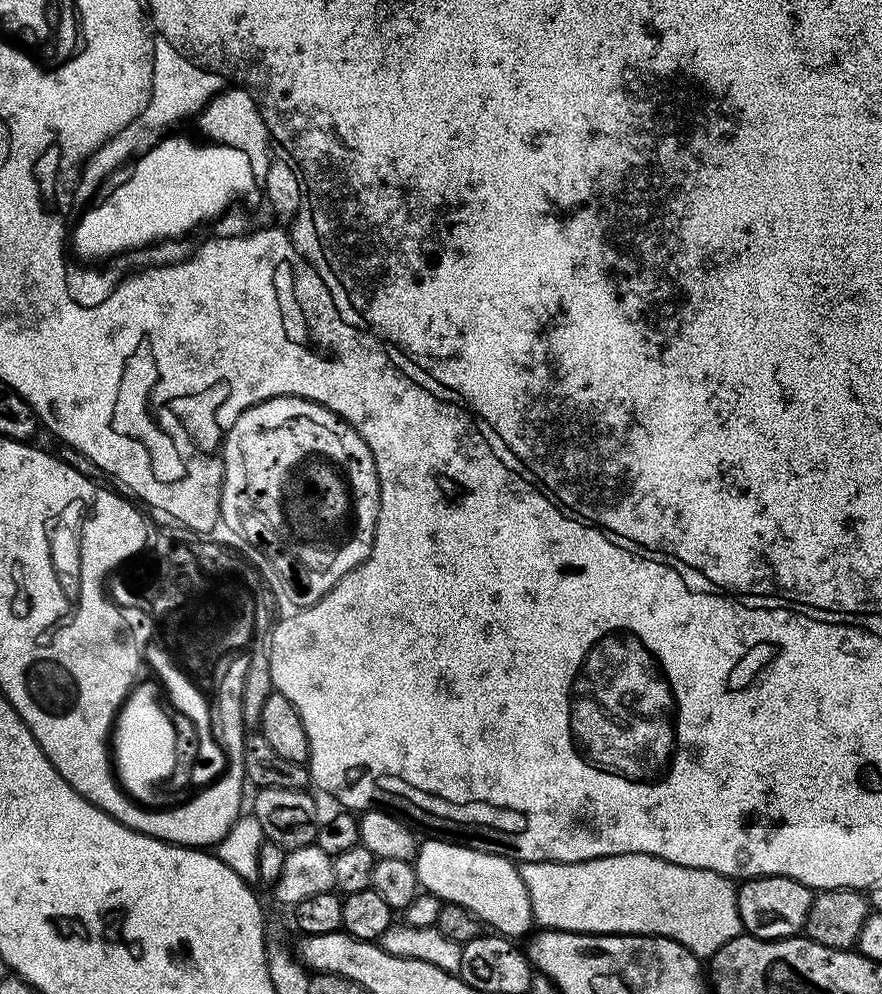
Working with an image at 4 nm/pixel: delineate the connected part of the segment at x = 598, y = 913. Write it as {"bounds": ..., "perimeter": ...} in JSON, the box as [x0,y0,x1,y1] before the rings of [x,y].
{"bounds":[519,854,742,958],"perimeter":[[[618,854],[573,864],[523,862],[519,870],[530,898],[533,921],[544,930],[665,936],[686,946],[698,958],[711,958],[742,932],[736,901],[737,885],[729,877],[710,870],[678,866],[650,854]]]}

